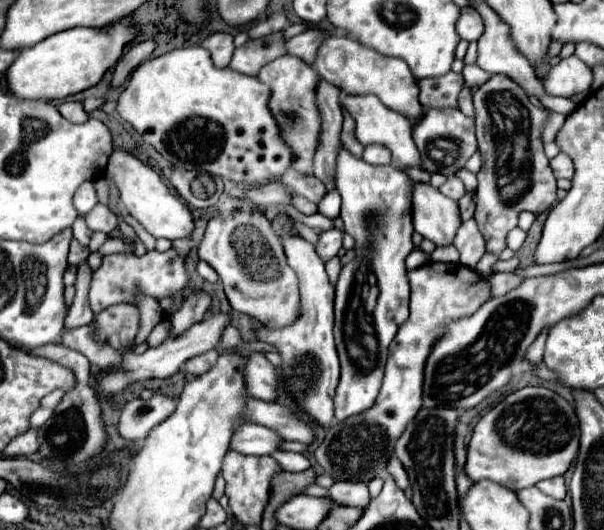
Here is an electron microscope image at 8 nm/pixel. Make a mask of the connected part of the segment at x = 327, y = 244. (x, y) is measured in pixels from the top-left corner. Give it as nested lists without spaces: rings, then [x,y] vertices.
[[[332,228],[332,230],[326,230],[318,236],[316,254],[322,262],[328,262],[330,258],[334,258],[340,248],[342,248],[342,232],[340,230]]]

